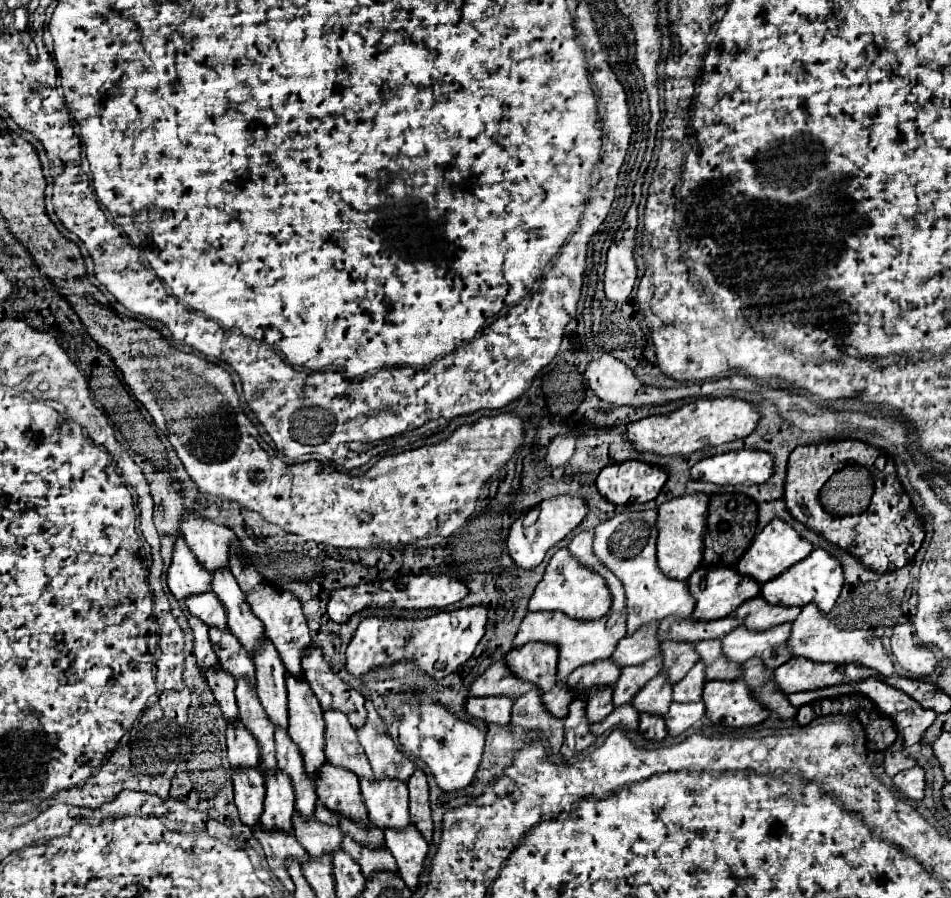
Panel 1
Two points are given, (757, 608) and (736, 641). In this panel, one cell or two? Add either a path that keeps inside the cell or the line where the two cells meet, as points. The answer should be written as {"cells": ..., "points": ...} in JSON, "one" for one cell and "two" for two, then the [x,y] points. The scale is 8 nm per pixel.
{"cells":"two","points":[[740,625],[746,629],[753,630],[753,632],[764,632],[785,622],[790,622],[791,624]]}

